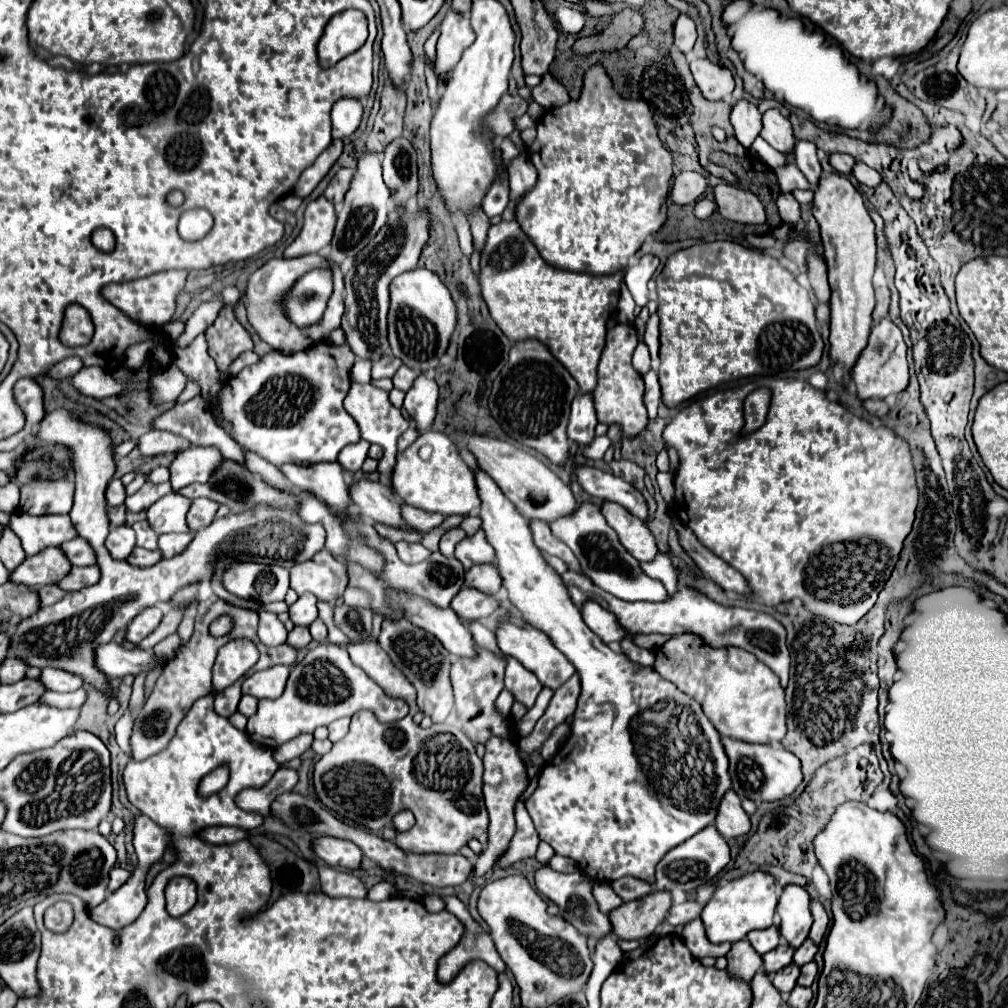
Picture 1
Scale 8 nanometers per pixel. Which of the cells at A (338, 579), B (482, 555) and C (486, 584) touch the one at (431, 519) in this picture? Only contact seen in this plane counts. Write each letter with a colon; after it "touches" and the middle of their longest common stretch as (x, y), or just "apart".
A: apart
B: apart
C: apart

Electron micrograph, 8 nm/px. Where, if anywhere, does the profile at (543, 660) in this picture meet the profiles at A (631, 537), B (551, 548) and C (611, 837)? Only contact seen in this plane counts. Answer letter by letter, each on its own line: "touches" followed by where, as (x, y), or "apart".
A: apart
B: apart
C: touches (547, 636)

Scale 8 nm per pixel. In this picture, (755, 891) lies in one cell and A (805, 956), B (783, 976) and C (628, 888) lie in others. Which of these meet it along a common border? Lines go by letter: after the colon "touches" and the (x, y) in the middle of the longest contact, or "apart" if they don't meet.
A: apart
B: apart
C: apart

